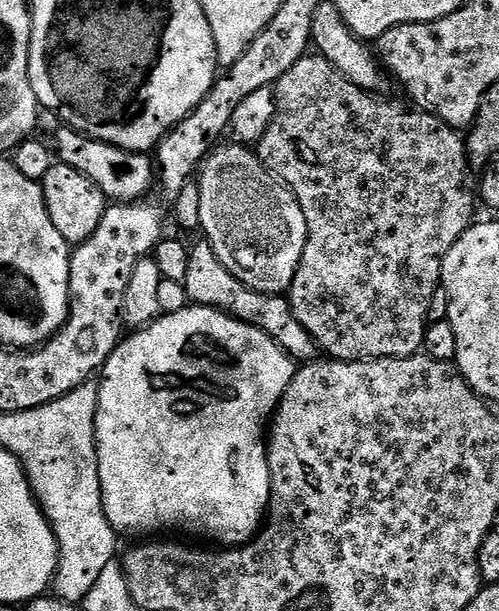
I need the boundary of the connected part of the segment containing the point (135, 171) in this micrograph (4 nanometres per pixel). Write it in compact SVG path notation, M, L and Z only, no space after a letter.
M60 128L56 134L55 153L59 161L66 163L70 168L78 168L94 184L98 184L105 199L116 204L136 204L145 197L148 185L154 182L154 162L147 153L135 150L123 150L96 138L88 138L71 128Z

